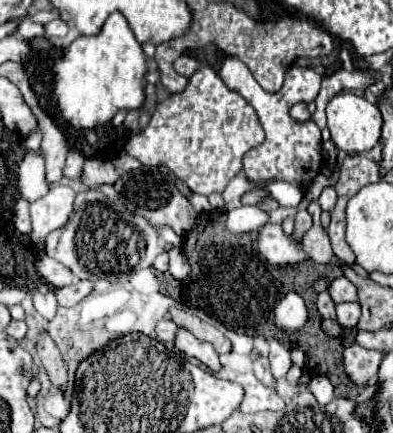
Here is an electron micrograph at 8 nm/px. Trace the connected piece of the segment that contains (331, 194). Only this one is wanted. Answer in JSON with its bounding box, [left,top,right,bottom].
[317,188,337,212]

